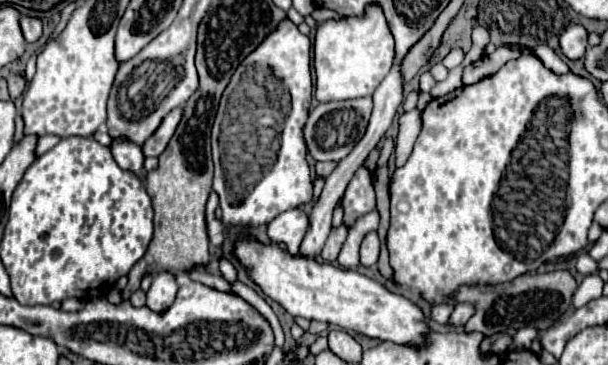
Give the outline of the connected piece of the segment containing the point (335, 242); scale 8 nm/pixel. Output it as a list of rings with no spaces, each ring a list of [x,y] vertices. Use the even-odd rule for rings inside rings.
[[[339,225],[335,229],[331,229],[327,241],[325,241],[325,247],[321,251],[321,257],[327,261],[327,263],[335,263],[339,251],[341,251],[341,245],[347,237],[347,225]]]

